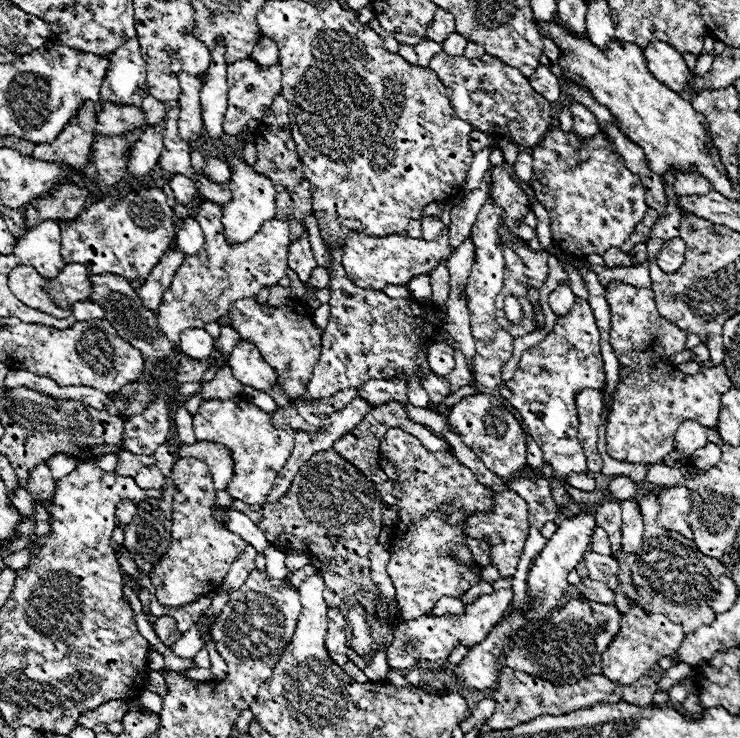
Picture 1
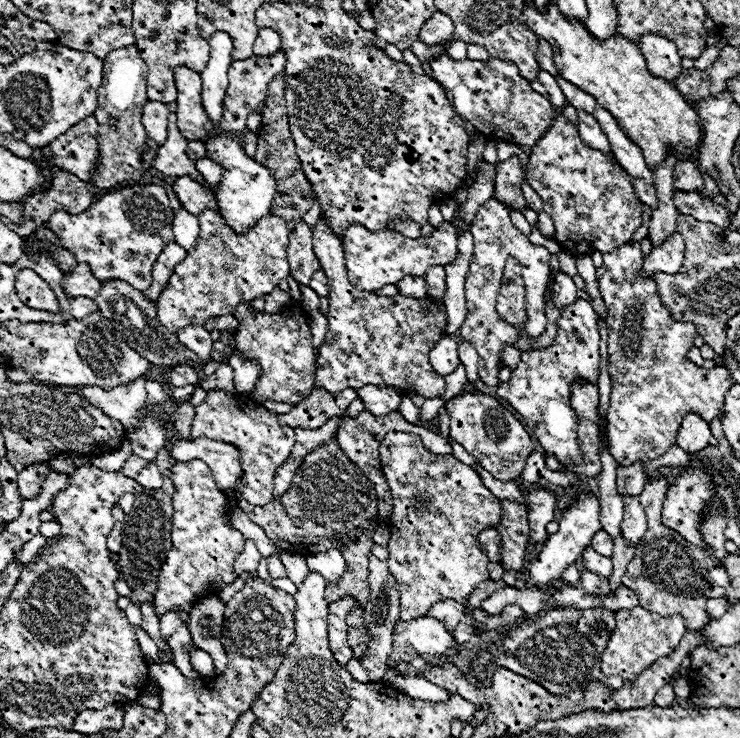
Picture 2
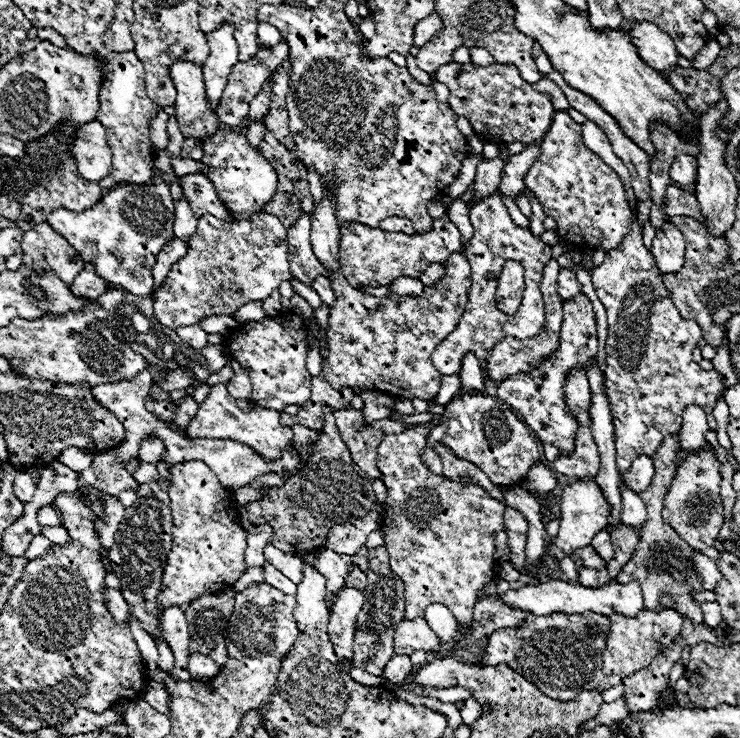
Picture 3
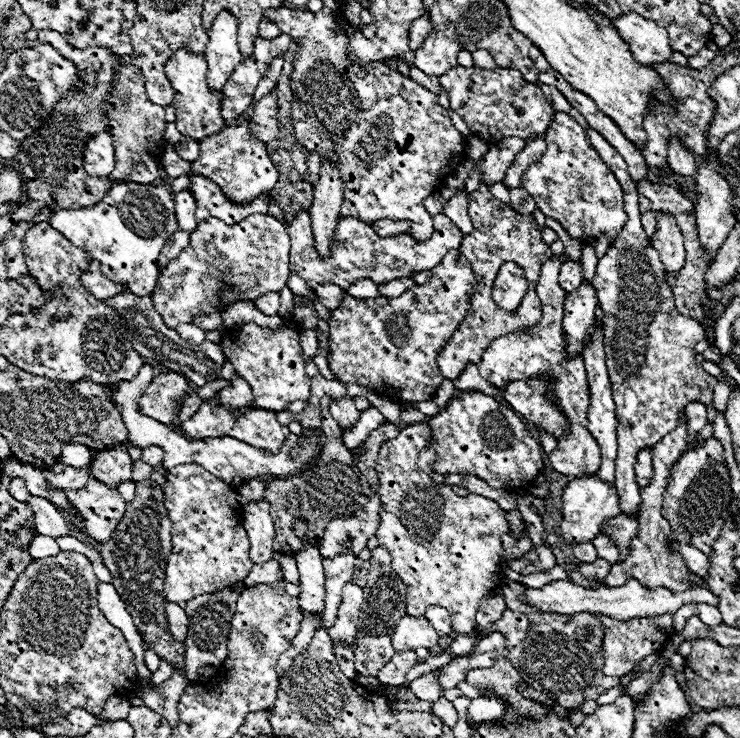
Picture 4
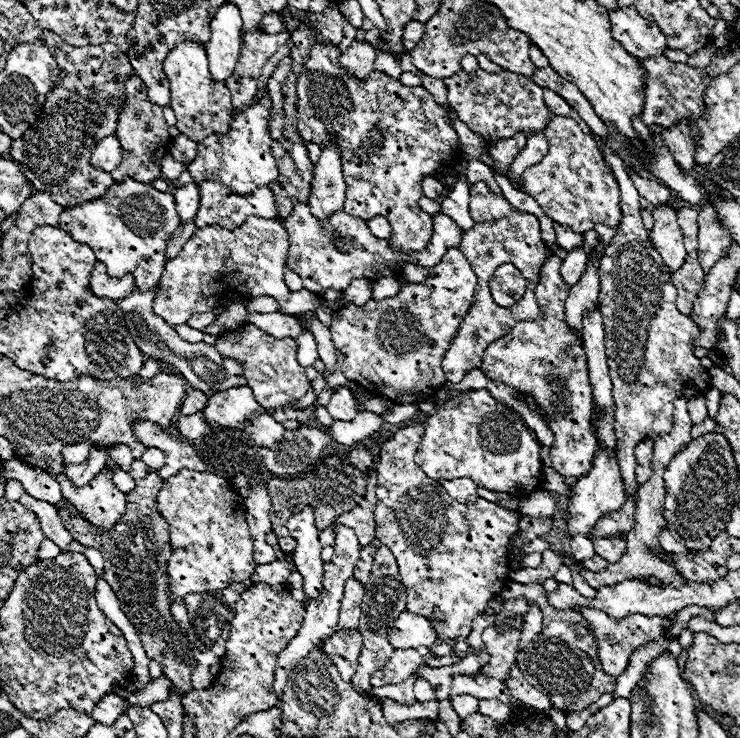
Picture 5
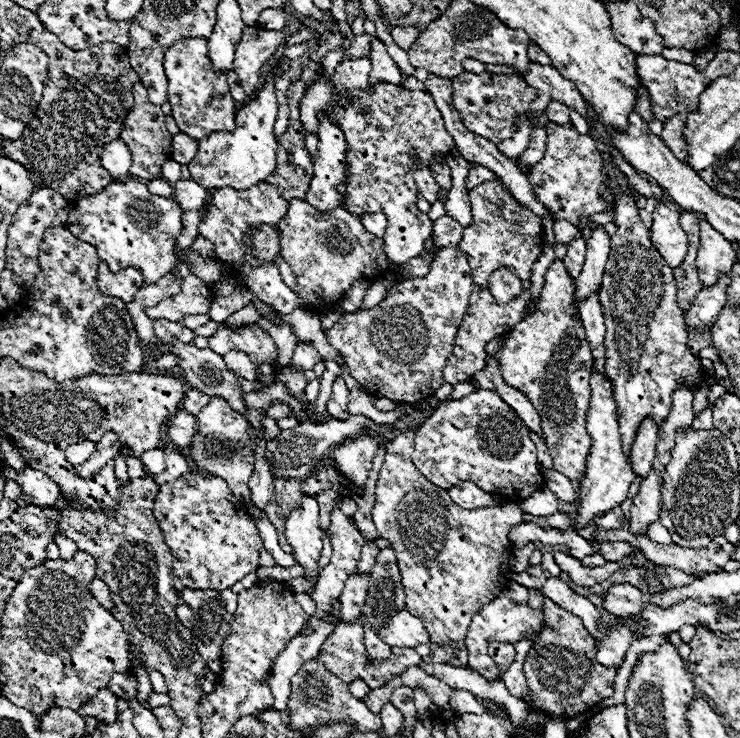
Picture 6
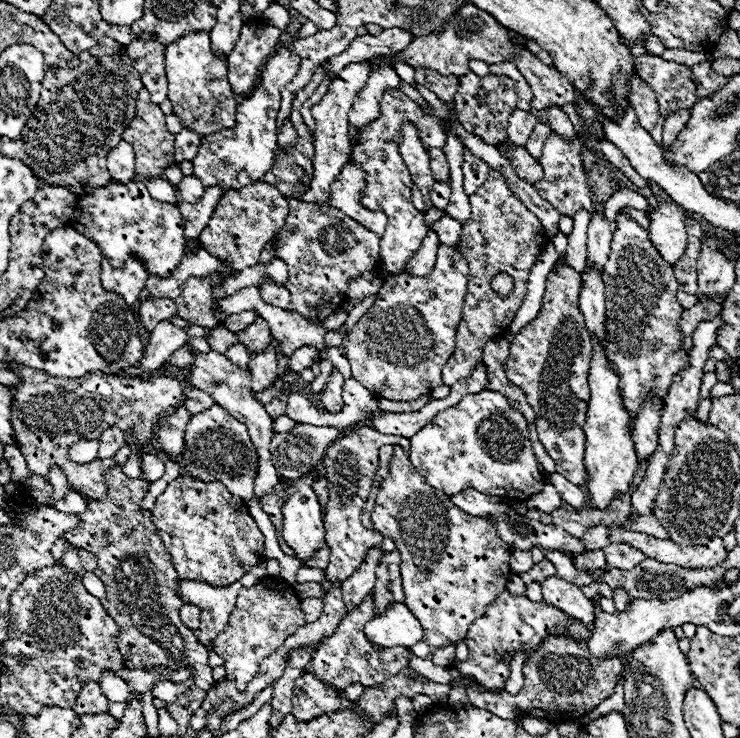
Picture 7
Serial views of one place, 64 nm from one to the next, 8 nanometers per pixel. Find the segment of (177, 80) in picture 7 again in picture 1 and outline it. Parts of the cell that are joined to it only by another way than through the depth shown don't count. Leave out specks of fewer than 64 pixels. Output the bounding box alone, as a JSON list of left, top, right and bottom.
[178,72,202,140]

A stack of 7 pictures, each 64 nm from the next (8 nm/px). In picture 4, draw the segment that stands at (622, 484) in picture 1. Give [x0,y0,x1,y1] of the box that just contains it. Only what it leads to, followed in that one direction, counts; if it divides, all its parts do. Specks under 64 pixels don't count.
[634,450,654,488]

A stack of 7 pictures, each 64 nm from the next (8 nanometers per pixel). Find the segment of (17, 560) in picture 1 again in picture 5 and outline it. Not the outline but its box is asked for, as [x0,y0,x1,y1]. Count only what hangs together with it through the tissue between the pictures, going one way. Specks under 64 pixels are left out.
[40,538,60,560]

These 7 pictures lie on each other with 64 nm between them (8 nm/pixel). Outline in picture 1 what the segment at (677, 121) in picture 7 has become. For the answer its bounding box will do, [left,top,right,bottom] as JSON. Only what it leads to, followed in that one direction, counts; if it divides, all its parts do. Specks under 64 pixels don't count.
[674,172,710,196]

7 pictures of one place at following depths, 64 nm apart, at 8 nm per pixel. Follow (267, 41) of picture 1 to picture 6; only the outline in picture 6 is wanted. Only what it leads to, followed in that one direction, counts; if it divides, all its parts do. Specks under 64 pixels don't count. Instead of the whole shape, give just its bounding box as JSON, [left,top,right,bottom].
[260,10,286,30]

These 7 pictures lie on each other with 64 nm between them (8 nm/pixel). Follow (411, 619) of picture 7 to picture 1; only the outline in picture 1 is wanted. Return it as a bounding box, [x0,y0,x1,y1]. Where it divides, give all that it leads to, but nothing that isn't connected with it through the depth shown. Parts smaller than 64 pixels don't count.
[388,588,514,670]

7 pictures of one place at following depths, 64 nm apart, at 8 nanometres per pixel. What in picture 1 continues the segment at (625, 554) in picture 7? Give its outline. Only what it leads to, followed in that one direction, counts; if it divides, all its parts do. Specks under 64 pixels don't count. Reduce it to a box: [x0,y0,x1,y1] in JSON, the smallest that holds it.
[592,528,612,556]

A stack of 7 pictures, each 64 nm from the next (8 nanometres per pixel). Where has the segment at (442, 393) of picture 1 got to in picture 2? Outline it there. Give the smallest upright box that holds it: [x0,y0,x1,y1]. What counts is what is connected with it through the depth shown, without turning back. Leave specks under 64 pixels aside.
[312,216,448,398]

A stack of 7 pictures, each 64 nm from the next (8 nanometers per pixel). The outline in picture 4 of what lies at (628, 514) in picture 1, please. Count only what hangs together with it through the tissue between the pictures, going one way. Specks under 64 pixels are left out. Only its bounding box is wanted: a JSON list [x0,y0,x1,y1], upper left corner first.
[586,128,716,516]

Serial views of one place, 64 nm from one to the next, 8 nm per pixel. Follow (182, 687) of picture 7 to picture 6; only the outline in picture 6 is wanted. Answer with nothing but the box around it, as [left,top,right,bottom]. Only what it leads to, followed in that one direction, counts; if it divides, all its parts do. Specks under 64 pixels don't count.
[150,670,168,694]

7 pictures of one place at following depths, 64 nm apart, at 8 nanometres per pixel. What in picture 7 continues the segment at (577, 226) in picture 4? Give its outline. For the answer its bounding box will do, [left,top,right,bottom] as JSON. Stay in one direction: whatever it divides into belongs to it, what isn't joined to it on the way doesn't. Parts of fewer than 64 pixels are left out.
[534,132,596,216]

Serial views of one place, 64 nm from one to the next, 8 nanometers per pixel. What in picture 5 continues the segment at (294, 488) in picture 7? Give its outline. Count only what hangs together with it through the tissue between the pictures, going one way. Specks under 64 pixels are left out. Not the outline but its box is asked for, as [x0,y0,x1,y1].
[288,506,322,600]

